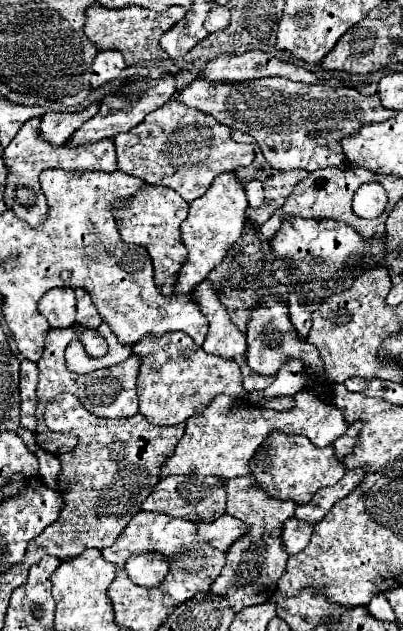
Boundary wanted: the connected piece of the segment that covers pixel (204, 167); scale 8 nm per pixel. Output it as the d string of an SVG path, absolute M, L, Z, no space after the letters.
M175 98L147 114L147 118L133 130L115 136L113 142L117 152L117 170L137 176L149 186L167 186L185 202L201 198L219 174L249 166L255 156L251 144L237 144L231 140L231 130L227 126Z

